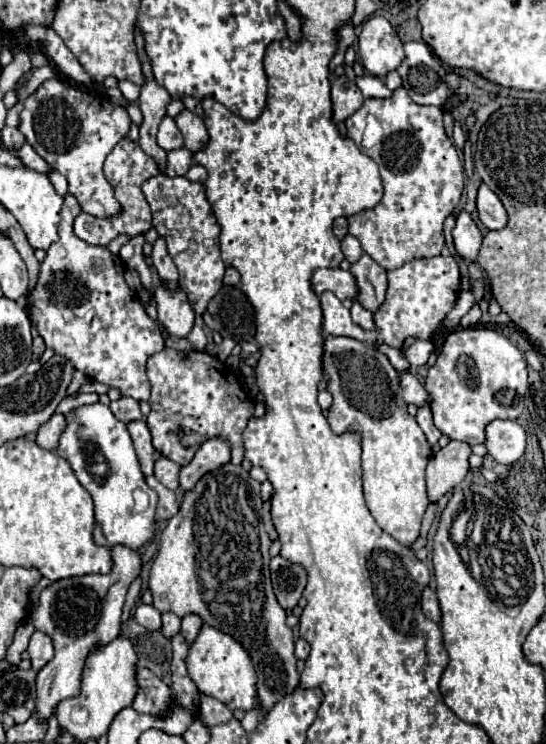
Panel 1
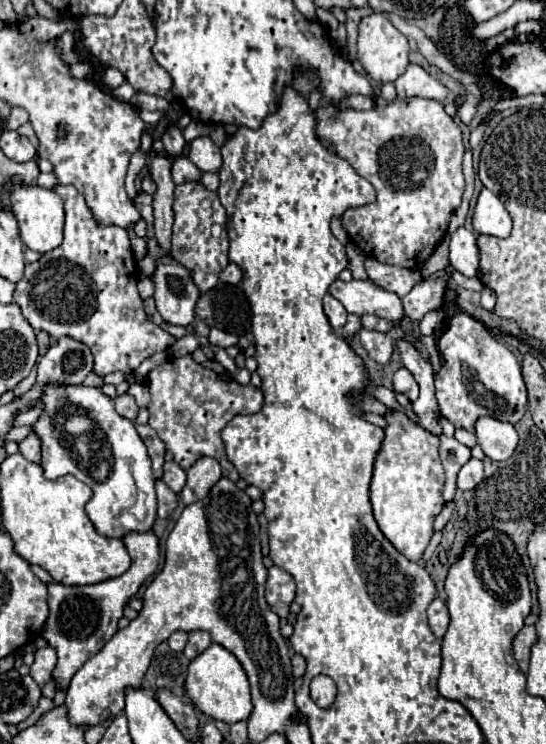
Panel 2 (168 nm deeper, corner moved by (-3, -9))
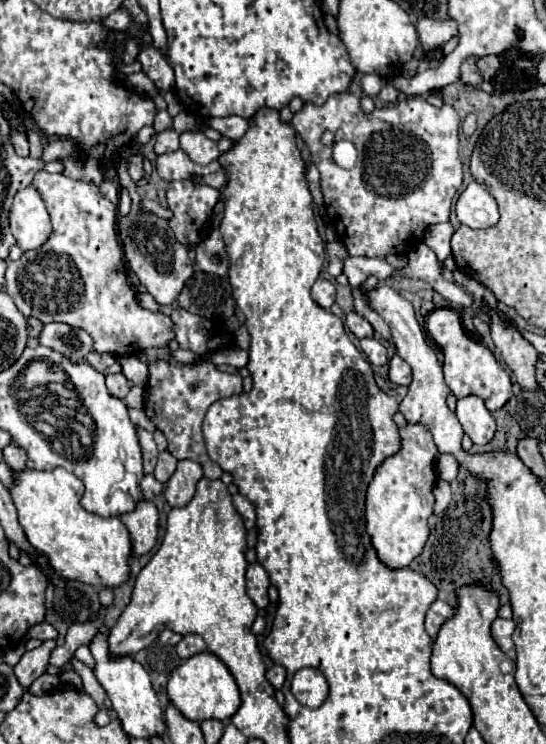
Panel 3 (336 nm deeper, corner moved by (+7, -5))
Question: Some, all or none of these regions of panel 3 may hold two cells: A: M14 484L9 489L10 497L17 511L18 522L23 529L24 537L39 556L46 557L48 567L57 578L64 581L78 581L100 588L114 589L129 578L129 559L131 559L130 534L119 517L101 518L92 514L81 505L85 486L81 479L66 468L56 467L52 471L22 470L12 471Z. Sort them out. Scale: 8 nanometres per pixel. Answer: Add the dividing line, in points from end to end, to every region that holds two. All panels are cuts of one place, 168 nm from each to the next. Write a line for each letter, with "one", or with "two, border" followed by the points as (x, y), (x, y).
A: one

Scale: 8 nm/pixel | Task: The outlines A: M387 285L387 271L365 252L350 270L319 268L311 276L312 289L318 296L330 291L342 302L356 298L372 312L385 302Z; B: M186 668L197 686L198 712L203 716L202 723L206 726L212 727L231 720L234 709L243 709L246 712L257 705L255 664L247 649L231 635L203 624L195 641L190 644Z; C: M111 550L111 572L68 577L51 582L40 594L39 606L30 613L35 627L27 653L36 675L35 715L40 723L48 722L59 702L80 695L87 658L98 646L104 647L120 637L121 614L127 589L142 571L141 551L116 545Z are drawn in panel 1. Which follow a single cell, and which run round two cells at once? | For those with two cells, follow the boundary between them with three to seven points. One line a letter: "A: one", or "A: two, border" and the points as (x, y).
A: two, border (350, 270), (349, 272), (356, 284), (356, 297)
B: two, border (198, 692), (220, 700), (232, 711)
C: two, border (35, 630), (44, 632), (53, 643), (52, 657), (37, 672)

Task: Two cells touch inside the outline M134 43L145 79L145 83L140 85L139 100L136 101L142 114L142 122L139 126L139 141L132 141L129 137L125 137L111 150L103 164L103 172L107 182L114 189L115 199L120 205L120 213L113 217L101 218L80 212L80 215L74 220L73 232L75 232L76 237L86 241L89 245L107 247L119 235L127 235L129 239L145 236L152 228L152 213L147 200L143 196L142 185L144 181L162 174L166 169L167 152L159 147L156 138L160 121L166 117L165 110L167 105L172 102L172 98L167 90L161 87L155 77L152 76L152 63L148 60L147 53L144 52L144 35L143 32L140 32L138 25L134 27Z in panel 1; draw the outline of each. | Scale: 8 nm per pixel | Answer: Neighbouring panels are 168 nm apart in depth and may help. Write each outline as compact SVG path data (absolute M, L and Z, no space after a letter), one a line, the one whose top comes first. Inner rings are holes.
M139 26L134 27L134 43L137 48L140 63L142 65L145 83L140 85L140 96L136 102L140 107L142 122L139 126L139 145L144 153L153 157L162 172L166 169L167 152L157 144L157 133L160 121L166 117L165 110L172 102L171 96L164 87L161 87L152 76L152 63L144 52L144 35Z
M125 137L117 143L117 146L105 158L103 172L107 182L114 189L115 199L120 205L120 213L113 217L101 218L80 212L73 223L73 232L75 232L76 237L86 241L89 245L107 247L119 235L127 235L129 239L145 236L152 228L152 213L147 200L143 196L142 185L147 179L163 173L159 164L153 157L143 152L138 141L132 141L129 137Z

